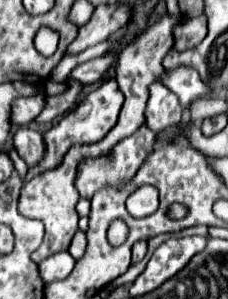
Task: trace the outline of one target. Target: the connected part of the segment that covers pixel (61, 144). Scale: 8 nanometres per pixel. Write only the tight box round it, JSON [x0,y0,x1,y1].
[24,79,124,183]

